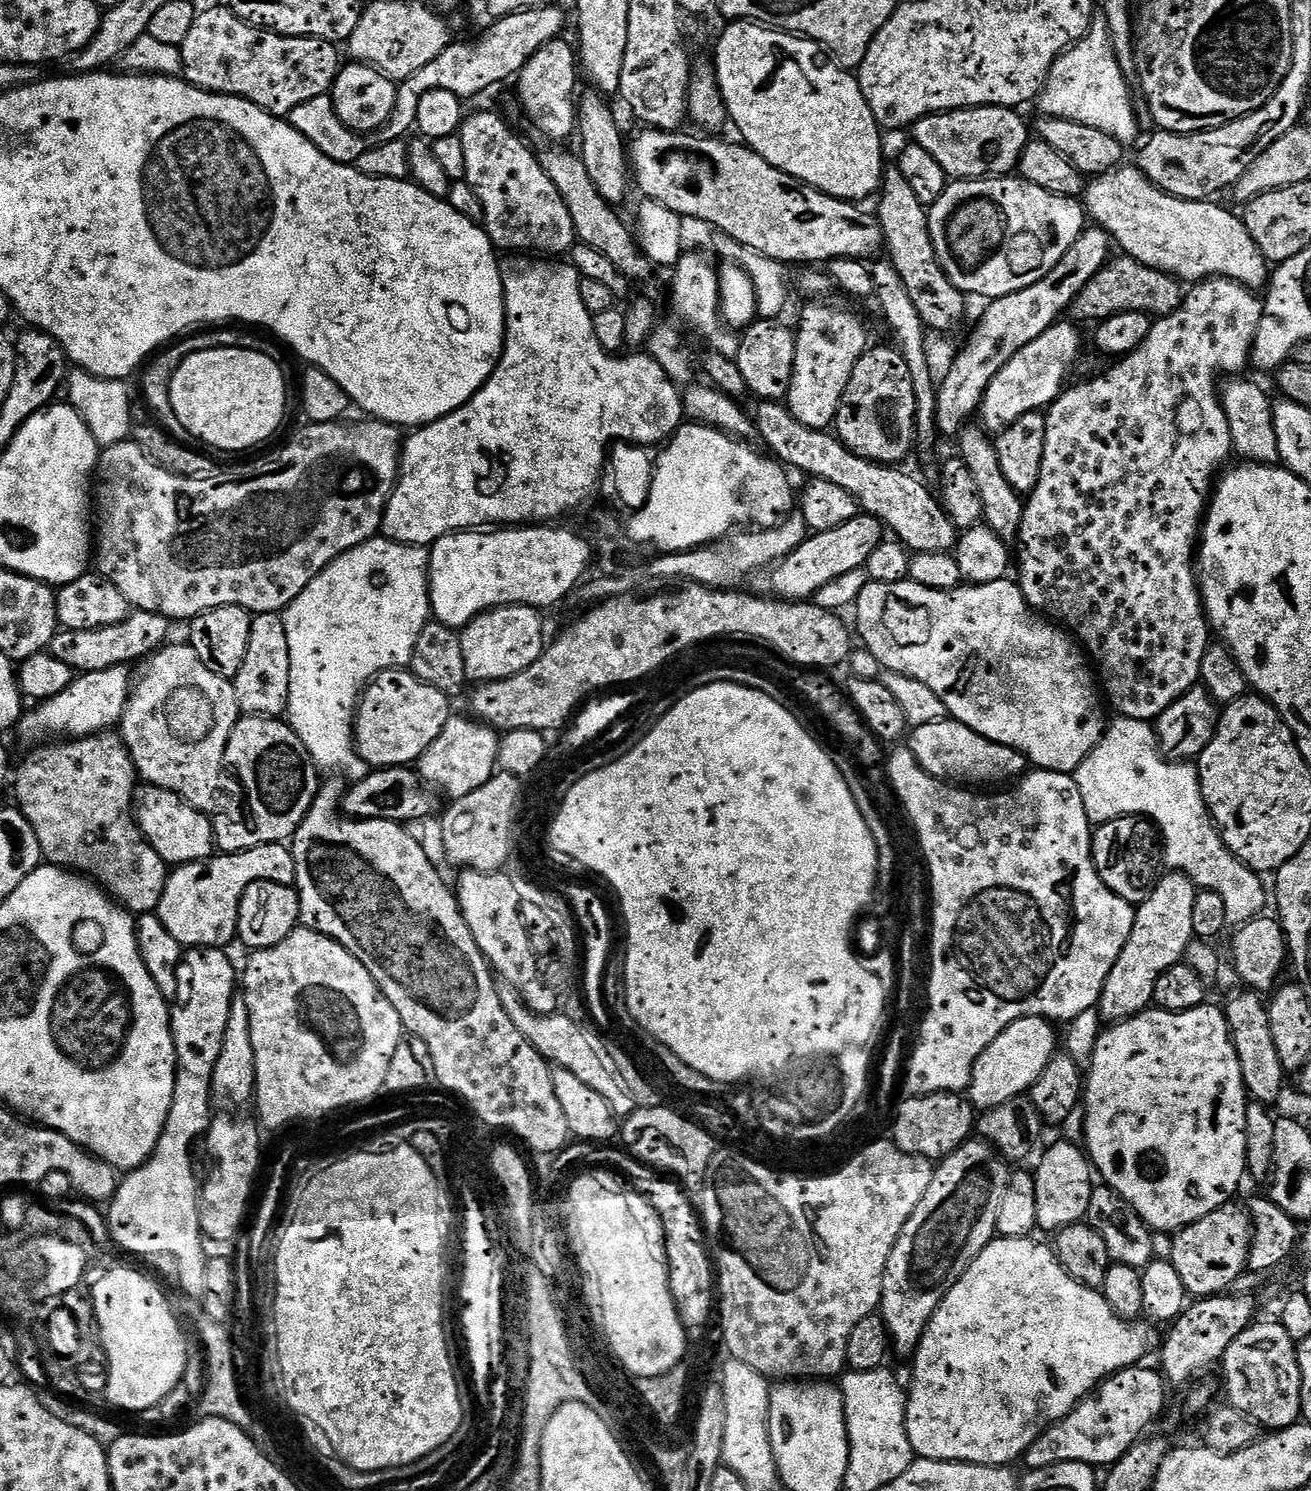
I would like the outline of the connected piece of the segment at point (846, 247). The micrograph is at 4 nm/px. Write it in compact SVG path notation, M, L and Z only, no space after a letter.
M645 127L644 132L637 134L633 140L630 140L630 172L634 177L634 184L641 188L643 195L647 199L661 203L666 206L667 210L672 210L677 215L687 218L701 219L703 222L708 222L718 231L724 231L731 239L736 239L744 247L756 252L756 255L763 256L766 259L778 260L785 266L792 264L808 264L804 266L824 266L833 260L863 260L867 261L868 256L875 257L876 251L883 249L884 234L879 220L871 211L863 212L863 207L857 206L855 203L839 200L833 196L827 196L824 192L820 192L816 188L811 188L809 184L802 183L798 178L794 178L790 174L786 174L782 170L778 170L774 166L770 166L770 162L753 152L751 148L743 143L735 142L736 144L727 144L724 140L699 140L696 136L687 136L687 131L677 130L675 132L659 132L656 128Z

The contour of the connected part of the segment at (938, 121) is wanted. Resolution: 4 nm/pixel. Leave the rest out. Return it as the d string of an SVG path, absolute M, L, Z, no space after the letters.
M958 108L954 112L938 112L934 116L923 116L921 120L917 120L915 124L911 125L910 133L911 139L918 146L922 146L922 150L926 150L930 154L930 158L934 158L934 162L938 162L938 166L942 166L942 170L946 170L949 178L959 178L961 180L975 180L977 178L1004 178L1009 174L1017 171L1020 163L1020 155L1022 150L1028 145L1030 139L1030 128L1024 125L1024 120L1020 117L1021 113L1015 108Z

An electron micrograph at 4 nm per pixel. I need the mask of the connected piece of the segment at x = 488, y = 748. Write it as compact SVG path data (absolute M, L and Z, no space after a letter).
M449 715L442 734L430 742L418 761L420 779L437 793L448 795L449 801L460 800L478 790L478 786L485 784L497 771L500 759L500 736L496 729L465 716Z

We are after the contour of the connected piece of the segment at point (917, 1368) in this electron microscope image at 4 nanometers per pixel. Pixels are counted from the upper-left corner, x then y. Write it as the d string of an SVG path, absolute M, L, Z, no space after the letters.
M1036 1238L991 1240L982 1250L982 1254L978 1254L978 1258L966 1270L966 1274L962 1274L960 1281L948 1291L946 1298L942 1298L914 1353L916 1365L912 1368L912 1388L910 1384L906 1392L908 1397L906 1422L913 1453L922 1460L952 1460L956 1464L1015 1465L1015 1460L1019 1461L1023 1457L1028 1448L1040 1437L1040 1433L1046 1431L1054 1422L1066 1418L1066 1414L1070 1414L1087 1396L1092 1395L1102 1381L1124 1368L1137 1367L1147 1352L1157 1351L1162 1340L1161 1333L1156 1333L1151 1328L1153 1327L1151 1323L1148 1323L1149 1325L1144 1323L1129 1323L1118 1314L1114 1314L1110 1302L1106 1302L1103 1291L1088 1288L1085 1284L1070 1278L1070 1274L1060 1265L1060 1259L1049 1245L1047 1248L1046 1245L1039 1244Z

